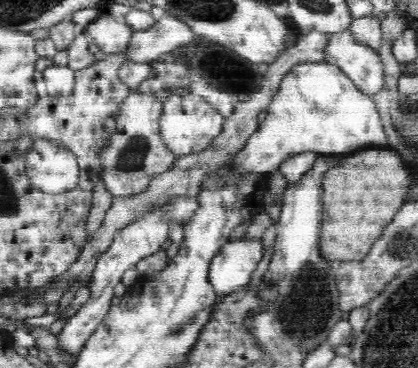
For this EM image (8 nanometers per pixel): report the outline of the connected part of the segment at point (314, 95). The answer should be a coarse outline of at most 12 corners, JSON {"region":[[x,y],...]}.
{"region":[[298,64],[230,158],[226,189],[292,154],[389,147],[372,95]]}

